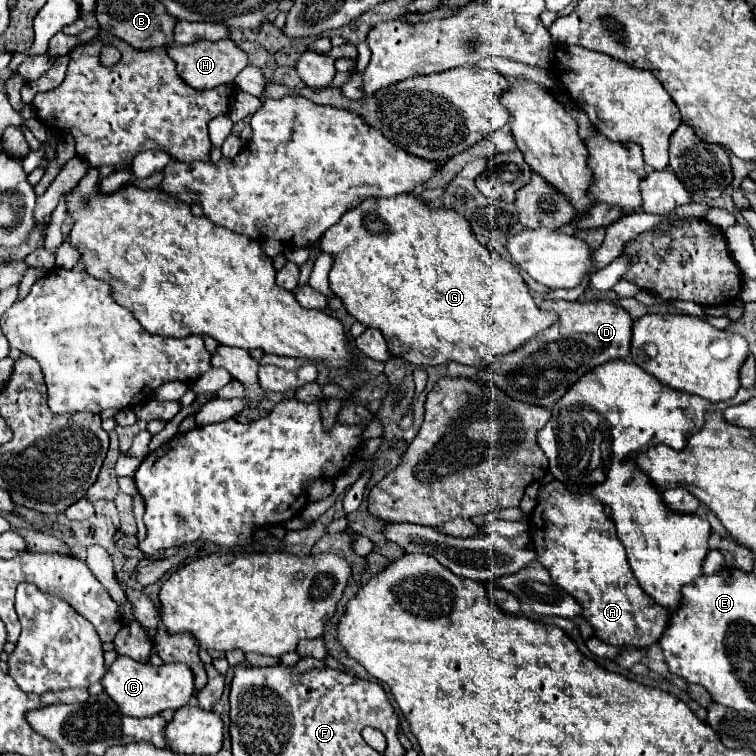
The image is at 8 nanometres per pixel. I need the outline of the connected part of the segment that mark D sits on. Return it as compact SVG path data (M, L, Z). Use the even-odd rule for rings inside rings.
M544 299L538 307L546 311L556 311L560 317L558 323L536 335L530 341L530 351L518 349L504 359L498 359L494 369L480 371L478 379L498 385L502 391L518 401L552 409L554 403L568 391L568 387L584 373L592 371L608 359L628 357L632 317L626 309L608 301Z

